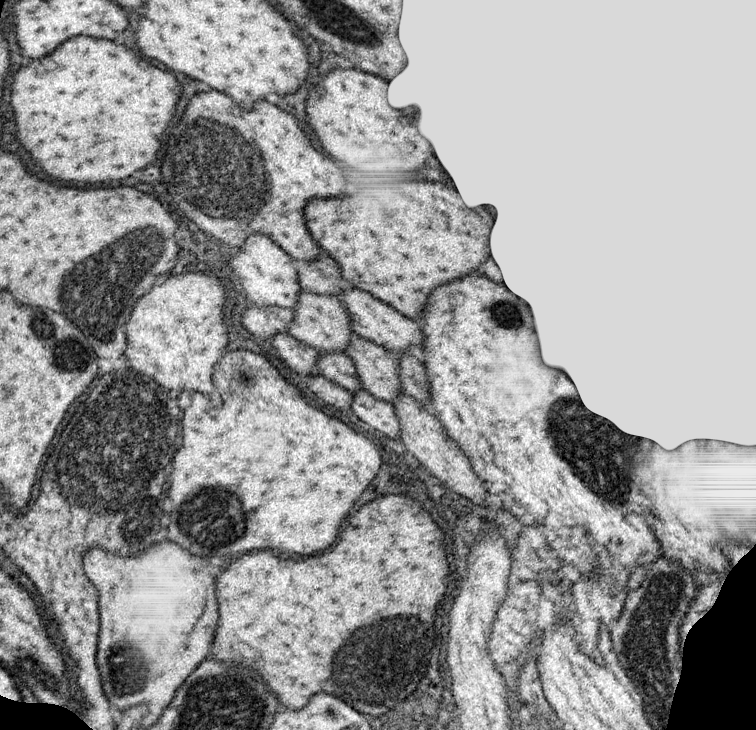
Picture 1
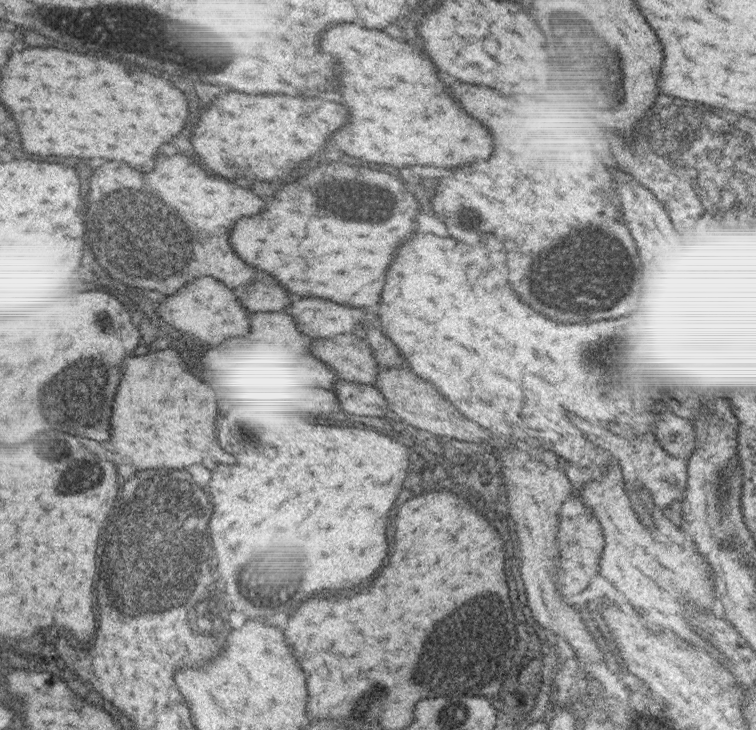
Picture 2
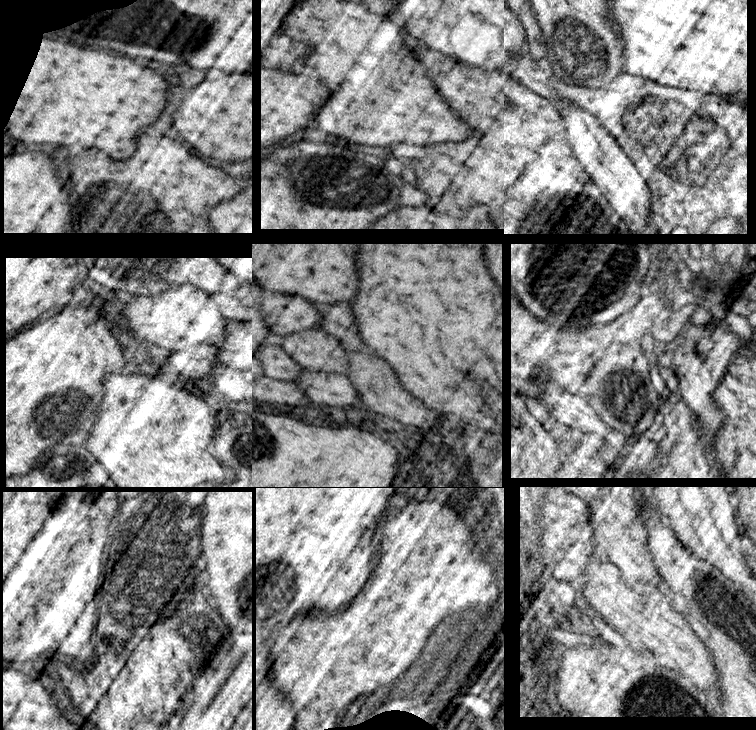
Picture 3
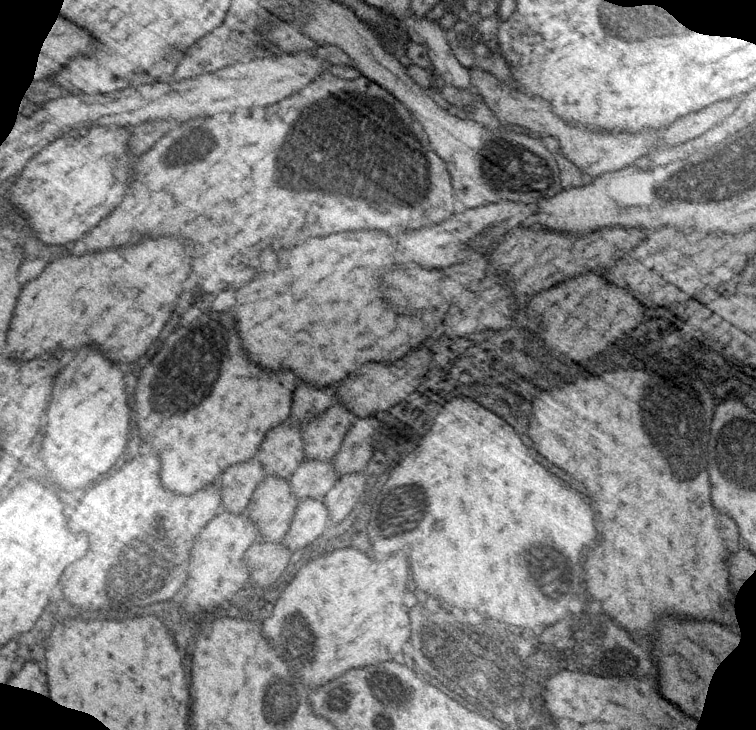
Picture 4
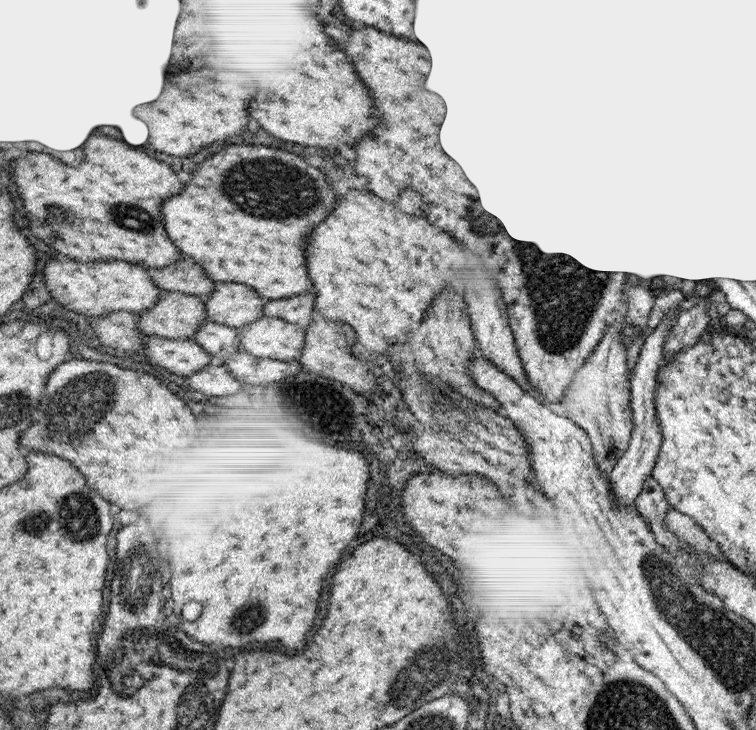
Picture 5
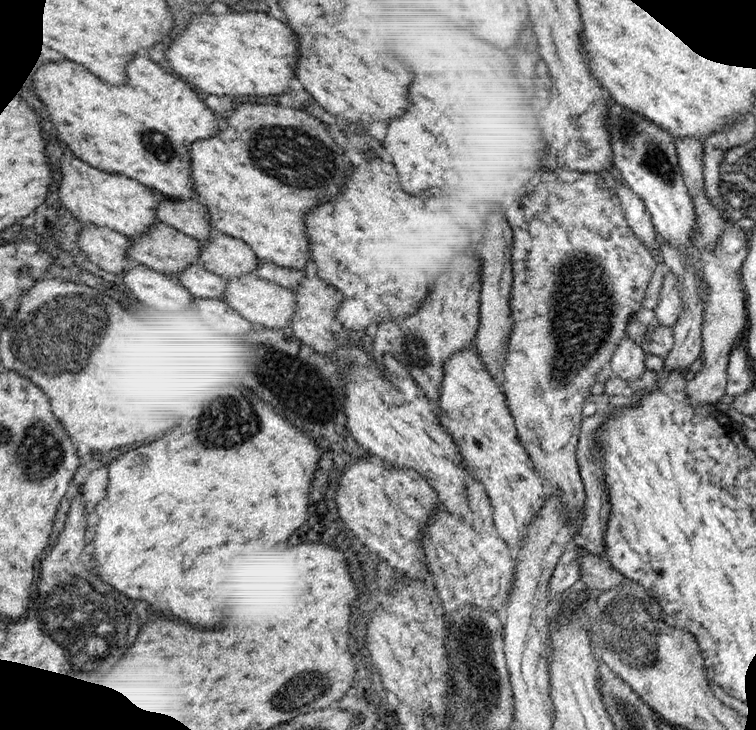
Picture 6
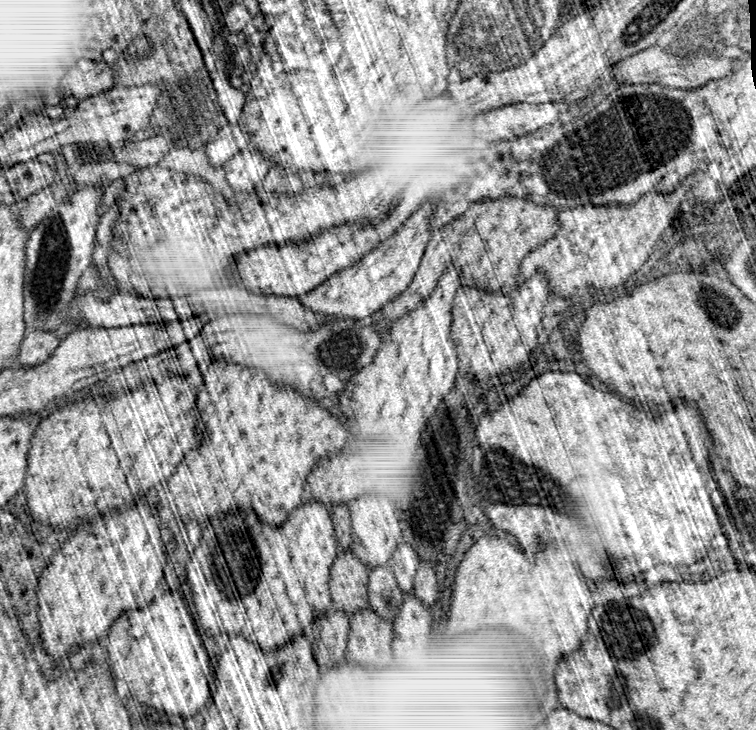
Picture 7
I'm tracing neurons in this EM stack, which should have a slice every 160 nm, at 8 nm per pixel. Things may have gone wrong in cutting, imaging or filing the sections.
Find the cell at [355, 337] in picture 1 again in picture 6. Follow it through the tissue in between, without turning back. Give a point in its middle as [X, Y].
[265, 304]

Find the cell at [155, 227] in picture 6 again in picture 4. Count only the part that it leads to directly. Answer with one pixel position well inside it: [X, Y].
[272, 507]

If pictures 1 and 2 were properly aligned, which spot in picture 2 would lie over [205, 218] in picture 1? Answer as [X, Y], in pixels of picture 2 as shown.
[165, 287]

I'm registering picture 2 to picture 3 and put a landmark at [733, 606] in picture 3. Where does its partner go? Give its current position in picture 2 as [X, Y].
[717, 620]

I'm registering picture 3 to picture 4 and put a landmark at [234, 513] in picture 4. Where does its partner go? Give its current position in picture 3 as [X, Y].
[191, 304]

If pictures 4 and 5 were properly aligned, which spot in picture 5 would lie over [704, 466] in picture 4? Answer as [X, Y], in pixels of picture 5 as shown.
[412, 705]

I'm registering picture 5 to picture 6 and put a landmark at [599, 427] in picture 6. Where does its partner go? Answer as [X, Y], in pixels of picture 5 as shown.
[607, 367]

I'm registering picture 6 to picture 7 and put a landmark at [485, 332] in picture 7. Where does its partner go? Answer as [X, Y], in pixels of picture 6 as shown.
[361, 475]

